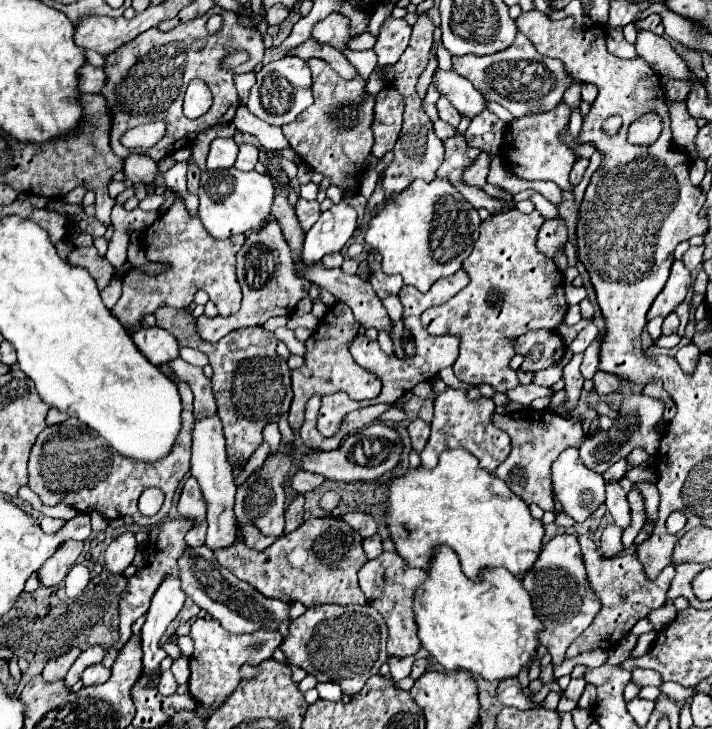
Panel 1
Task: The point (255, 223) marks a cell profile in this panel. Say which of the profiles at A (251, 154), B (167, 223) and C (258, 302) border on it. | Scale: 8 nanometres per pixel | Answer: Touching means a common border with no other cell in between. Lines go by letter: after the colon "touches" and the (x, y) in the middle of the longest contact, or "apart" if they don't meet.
A: touches (242, 170)
B: touches (215, 237)
C: touches (258, 231)

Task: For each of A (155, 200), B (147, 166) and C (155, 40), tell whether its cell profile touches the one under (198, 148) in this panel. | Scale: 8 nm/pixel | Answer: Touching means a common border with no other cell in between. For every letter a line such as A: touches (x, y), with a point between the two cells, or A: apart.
A: apart
B: apart
C: touches (208, 128)

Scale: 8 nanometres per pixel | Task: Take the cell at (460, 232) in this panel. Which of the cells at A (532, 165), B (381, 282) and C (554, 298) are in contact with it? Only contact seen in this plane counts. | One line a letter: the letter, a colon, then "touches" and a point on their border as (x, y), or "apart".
A: apart
B: touches (394, 274)
C: touches (474, 244)

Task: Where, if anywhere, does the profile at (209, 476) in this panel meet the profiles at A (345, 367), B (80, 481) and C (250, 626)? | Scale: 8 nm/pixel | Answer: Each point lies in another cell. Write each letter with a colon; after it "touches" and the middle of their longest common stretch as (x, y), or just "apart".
A: apart
B: touches (190, 445)
C: touches (209, 547)

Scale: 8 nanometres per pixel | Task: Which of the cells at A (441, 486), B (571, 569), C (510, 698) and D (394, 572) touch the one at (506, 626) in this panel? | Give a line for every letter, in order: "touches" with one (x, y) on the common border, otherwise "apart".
A: touches (462, 568)
B: touches (533, 610)
C: touches (508, 678)
D: touches (414, 610)

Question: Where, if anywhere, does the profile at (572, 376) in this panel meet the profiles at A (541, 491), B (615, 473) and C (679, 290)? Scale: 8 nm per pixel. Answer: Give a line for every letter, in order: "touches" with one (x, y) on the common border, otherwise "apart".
A: touches (559, 415)
B: apart
C: apart

